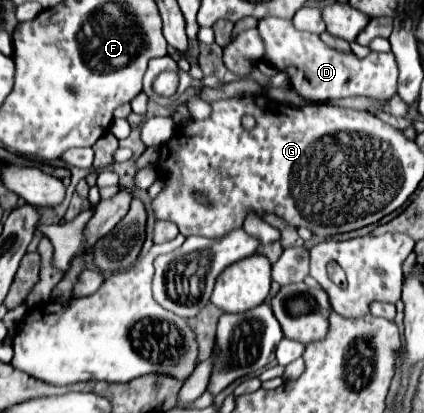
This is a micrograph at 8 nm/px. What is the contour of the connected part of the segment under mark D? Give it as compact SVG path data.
M264 18L258 22L258 30L266 44L266 60L286 72L292 88L308 102L328 102L346 96L370 96L376 100L388 100L396 94L396 60L394 54L370 52L358 60L354 54L342 54L328 48L316 34L298 32L290 20Z

